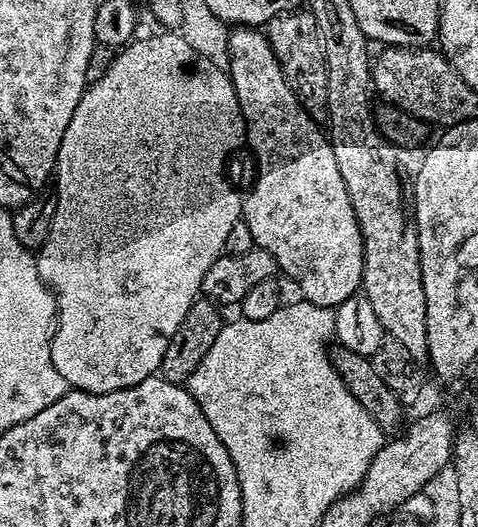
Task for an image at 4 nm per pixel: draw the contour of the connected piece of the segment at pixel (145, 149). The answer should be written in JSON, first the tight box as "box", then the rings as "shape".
{"box":[36,32,246,393],"shape":[[[162,32],[166,33],[158,33],[155,37],[139,36],[131,40],[130,44],[115,56],[103,77],[93,82],[82,94],[80,103],[68,123],[68,131],[64,131],[64,139],[60,143],[56,166],[58,201],[53,202],[54,218],[50,224],[50,234],[36,253],[38,274],[53,293],[56,306],[56,324],[50,339],[52,363],[56,371],[64,375],[70,389],[79,389],[85,393],[120,391],[159,372],[169,341],[183,323],[189,308],[202,293],[202,280],[204,275],[208,275],[208,267],[212,267],[212,263],[216,263],[216,259],[222,256],[228,231],[232,231],[232,227],[242,215],[243,198],[240,193],[238,197],[237,191],[230,186],[229,179],[222,174],[230,152],[241,145],[243,148],[246,141],[246,121],[242,117],[234,85],[217,64],[198,54],[177,32]]]}

